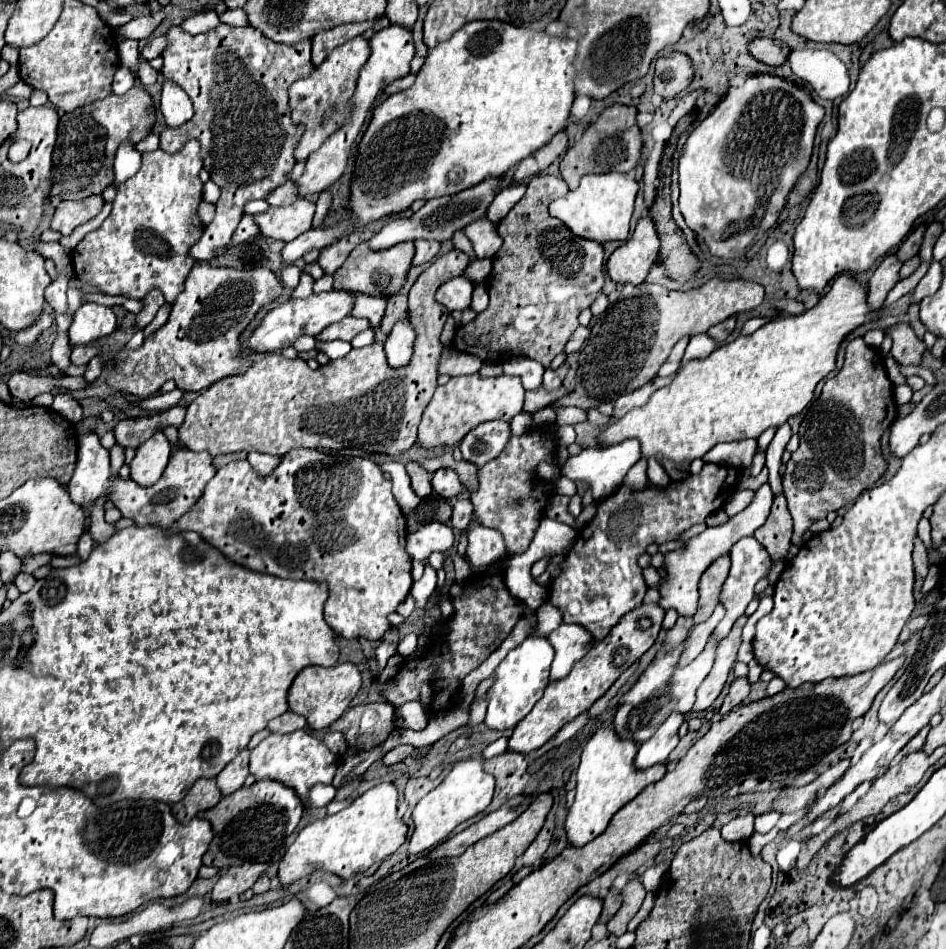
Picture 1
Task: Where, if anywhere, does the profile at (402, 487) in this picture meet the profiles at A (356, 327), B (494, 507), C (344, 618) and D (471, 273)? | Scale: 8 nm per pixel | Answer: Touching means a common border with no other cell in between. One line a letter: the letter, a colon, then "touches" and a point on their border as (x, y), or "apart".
A: apart
B: apart
C: touches (394, 497)
D: apart

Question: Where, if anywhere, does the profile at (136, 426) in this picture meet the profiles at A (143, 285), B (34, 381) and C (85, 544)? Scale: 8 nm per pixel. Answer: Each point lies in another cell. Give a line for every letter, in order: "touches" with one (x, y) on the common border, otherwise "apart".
A: apart
B: apart
C: apart

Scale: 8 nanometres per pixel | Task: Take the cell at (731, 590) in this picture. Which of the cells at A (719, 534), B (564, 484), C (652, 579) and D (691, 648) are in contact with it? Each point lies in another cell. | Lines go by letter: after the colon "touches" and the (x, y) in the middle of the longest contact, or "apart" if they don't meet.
A: touches (737, 540)
B: apart
C: apart
D: touches (720, 619)

